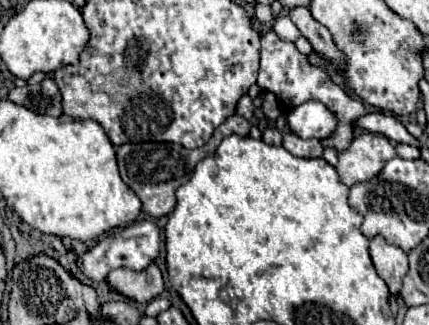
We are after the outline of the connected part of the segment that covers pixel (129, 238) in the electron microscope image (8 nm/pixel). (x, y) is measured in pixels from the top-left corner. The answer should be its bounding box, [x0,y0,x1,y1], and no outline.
[80,220,160,280]

